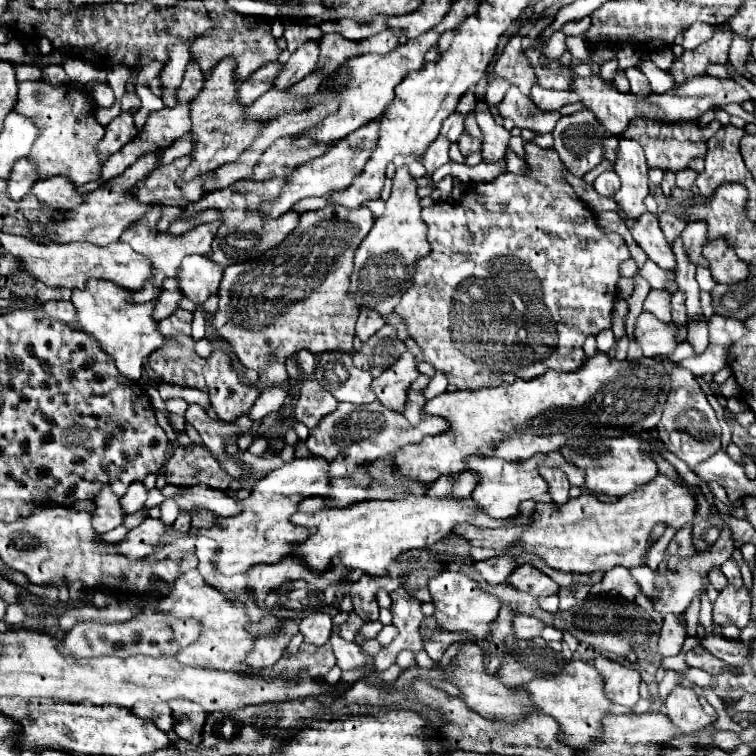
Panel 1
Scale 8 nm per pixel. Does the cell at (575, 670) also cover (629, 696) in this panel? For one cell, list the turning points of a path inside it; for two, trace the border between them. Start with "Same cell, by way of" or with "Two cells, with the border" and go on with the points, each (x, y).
Two cells, with the border (593, 662), (595, 668), (597, 668), (599, 674), (601, 675), (601, 678), (603, 679), (604, 695), (607, 696), (607, 698), (612, 703)

